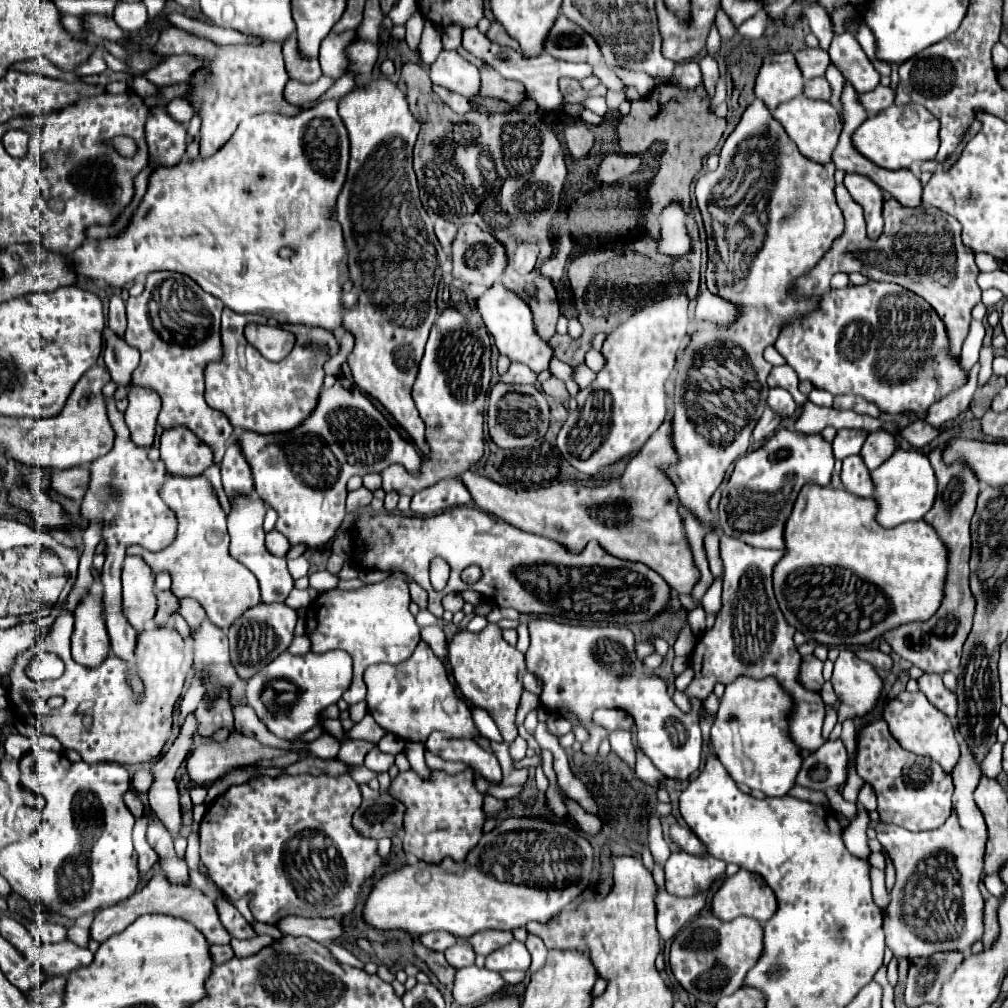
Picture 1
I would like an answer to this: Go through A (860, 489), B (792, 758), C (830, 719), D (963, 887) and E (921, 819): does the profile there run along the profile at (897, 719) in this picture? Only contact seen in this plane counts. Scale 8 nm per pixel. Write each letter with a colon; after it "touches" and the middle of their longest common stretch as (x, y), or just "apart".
A: apart
B: apart
C: apart
D: touches (958, 755)
E: touches (910, 750)

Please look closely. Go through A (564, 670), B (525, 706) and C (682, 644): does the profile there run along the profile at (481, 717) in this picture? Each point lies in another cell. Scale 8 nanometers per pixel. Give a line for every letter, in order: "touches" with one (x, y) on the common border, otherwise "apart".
A: apart
B: apart
C: apart

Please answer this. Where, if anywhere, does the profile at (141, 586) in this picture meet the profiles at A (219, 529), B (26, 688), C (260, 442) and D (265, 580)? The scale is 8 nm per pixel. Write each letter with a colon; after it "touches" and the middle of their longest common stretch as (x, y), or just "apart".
A: touches (143, 561)
B: touches (145, 630)
C: apart
D: apart

